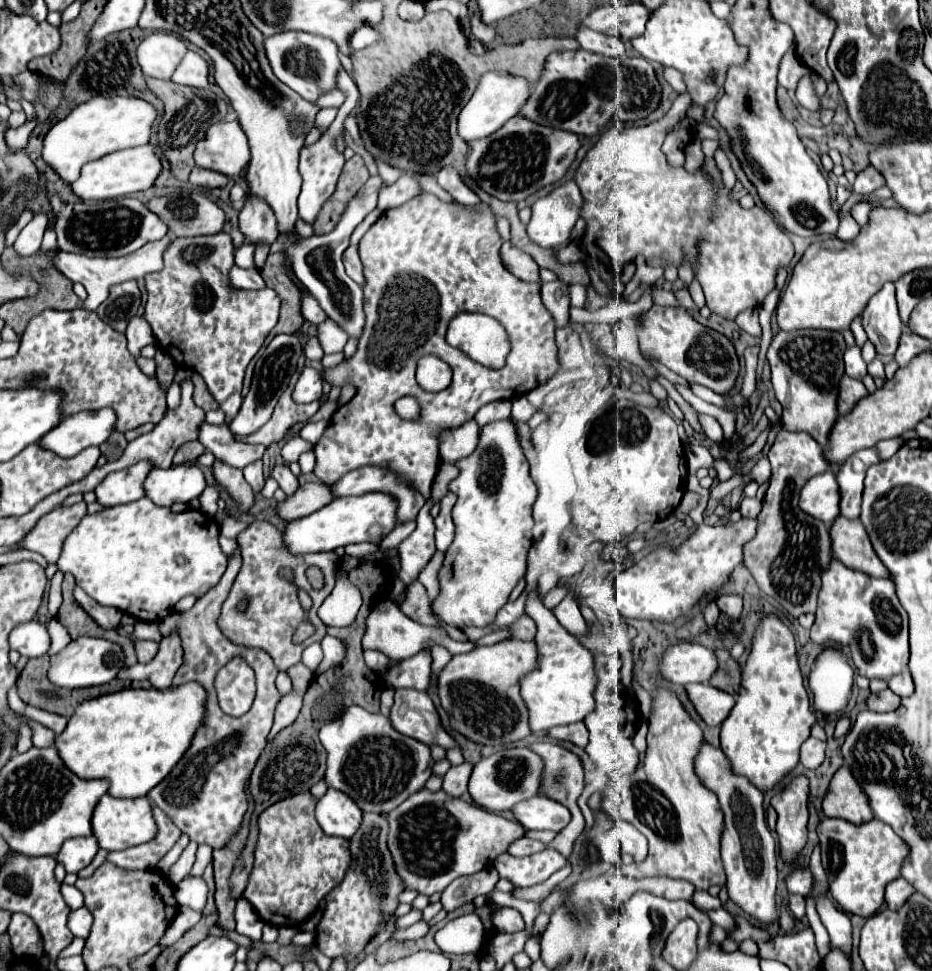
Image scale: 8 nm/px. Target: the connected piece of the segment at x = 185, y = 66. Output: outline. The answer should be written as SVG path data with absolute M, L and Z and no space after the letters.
M189 51L183 57L183 61L177 67L177 71L173 73L171 81L179 83L179 85L207 89L209 87L209 79L207 77L209 77L209 65L207 65L207 61L199 53Z

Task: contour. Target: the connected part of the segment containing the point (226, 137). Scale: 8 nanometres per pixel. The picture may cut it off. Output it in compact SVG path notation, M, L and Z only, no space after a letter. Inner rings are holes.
M221 121L221 123L211 125L205 131L205 139L195 143L193 161L195 161L197 167L219 171L227 177L239 175L245 169L245 165L249 163L249 143L247 143L245 133L241 131L241 125L237 121Z

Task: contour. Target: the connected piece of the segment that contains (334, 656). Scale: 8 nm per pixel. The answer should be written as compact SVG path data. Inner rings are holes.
M325 635L323 641L321 641L321 649L323 649L323 661L321 665L315 669L315 675L327 671L329 667L335 667L335 665L341 665L343 657L345 657L345 643L341 643L341 639L337 637L331 637L331 635Z

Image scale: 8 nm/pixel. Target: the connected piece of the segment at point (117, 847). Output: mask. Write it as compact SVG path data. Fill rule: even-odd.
M105 795L105 799L99 799L99 803L95 805L91 821L93 821L91 823L93 837L97 839L99 849L105 849L105 851L123 851L127 847L147 843L157 833L157 825L151 813L151 801L147 797L115 799L111 795Z

